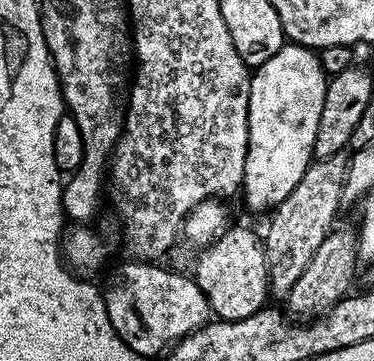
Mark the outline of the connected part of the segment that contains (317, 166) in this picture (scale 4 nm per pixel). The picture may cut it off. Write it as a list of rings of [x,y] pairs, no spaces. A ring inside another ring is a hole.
[[[343,154],[312,159],[305,174],[301,174],[301,182],[297,182],[297,186],[293,186],[293,190],[289,190],[287,197],[276,204],[270,213],[271,225],[267,228],[267,236],[265,232],[265,247],[272,293],[286,294],[293,282],[301,278],[305,266],[309,266],[309,258],[313,258],[317,246],[321,246],[329,229],[336,223],[335,215],[343,204],[343,179],[347,173],[347,162],[348,157]]]

